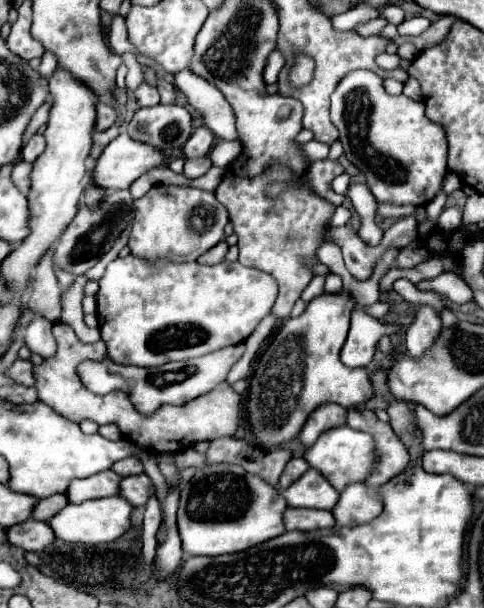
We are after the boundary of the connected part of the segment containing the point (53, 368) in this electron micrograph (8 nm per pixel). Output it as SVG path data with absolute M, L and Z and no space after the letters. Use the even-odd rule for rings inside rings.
M57 322L57 324L53 326L53 336L55 336L55 340L57 340L57 352L55 352L55 356L51 356L51 358L43 360L43 364L37 364L37 366L33 366L35 390L37 390L37 396L39 396L39 400L41 400L41 402L49 404L49 406L51 406L55 412L59 412L61 416L65 416L65 418L69 418L69 420L73 420L73 422L81 422L81 420L93 420L93 422L97 422L97 424L115 424L115 426L119 426L121 434L123 434L127 440L131 440L131 442L139 444L139 446L141 446L141 448L145 448L145 450L159 452L159 454L185 450L185 448L189 448L189 446L193 446L193 444L197 444L197 442L201 442L201 440L215 440L215 438L221 438L221 436L233 436L233 434L235 434L235 430L239 428L239 416L241 416L241 396L239 396L239 394L237 394L237 392L235 392L231 386L227 386L227 382L221 382L221 384L219 384L219 386L215 386L211 392L207 392L207 394L203 394L203 396L199 396L199 398L195 398L195 400L191 400L191 402L187 402L187 404L183 404L183 406L171 406L171 404L167 404L167 406L161 406L157 412L153 412L153 416L143 416L141 412L137 412L137 408L133 408L133 404L131 404L129 396L125 396L125 392L109 392L109 394L105 394L105 396L99 396L99 394L93 394L93 392L89 392L89 390L87 390L87 388L81 384L81 378L77 376L77 364L81 364L81 360L107 360L107 358L109 358L109 356L107 356L107 348L105 348L105 342L103 342L103 340L99 340L99 342L95 342L95 344L83 344L83 342L79 342L79 340L77 340L77 336L75 336L73 328L71 328L71 326L67 326L67 324L63 324L63 322ZM169 442L179 442L179 444L189 444L189 446L167 446Z

